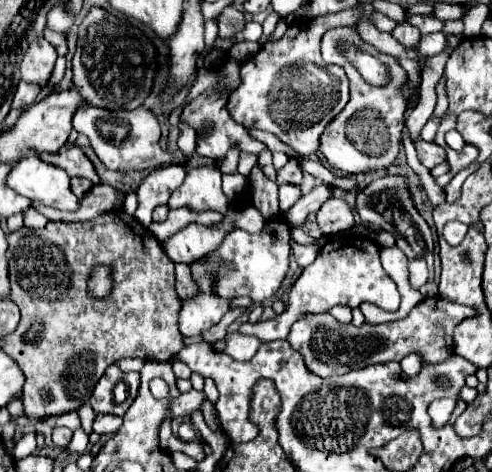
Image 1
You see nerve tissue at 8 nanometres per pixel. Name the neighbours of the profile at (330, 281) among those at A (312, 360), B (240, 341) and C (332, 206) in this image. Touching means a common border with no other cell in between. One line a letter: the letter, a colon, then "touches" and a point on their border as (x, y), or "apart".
A: touches (303, 315)
B: touches (247, 334)
C: touches (338, 234)

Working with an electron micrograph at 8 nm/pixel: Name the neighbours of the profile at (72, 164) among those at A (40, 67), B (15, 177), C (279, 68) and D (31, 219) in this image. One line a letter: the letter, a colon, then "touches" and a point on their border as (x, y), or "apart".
A: apart
B: touches (54, 165)
C: apart
D: apart

